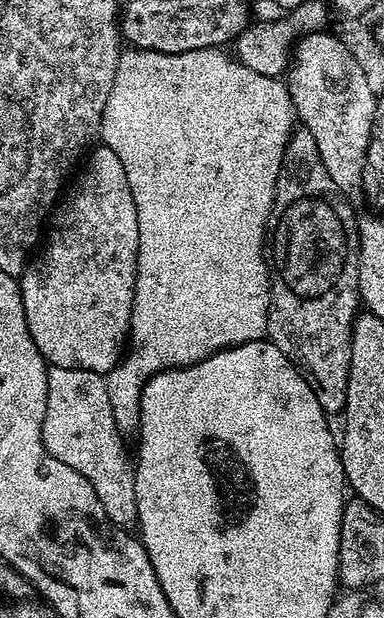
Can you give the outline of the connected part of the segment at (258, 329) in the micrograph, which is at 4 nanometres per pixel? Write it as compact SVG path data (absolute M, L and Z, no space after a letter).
M127 48L116 67L116 79L108 95L108 103L102 116L101 144L112 147L128 175L128 187L132 187L132 199L136 203L136 219L140 231L138 244L138 274L134 284L134 306L130 316L128 348L116 368L105 374L108 387L108 403L112 403L112 415L118 432L137 434L140 423L140 399L142 389L157 373L166 369L180 369L183 365L195 365L208 359L213 353L243 345L249 341L261 341L267 336L266 324L270 314L270 273L264 246L268 241L268 226L274 211L276 179L284 159L286 144L296 128L294 104L285 84L260 83L256 71L238 64L229 56L221 57L218 51L184 51L183 53L157 53L151 49Z

